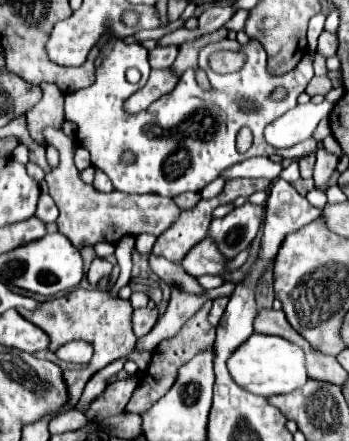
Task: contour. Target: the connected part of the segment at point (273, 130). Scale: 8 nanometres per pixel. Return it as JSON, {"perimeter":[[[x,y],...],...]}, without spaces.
{"perimeter":[[[323,101],[319,105],[307,103],[307,105],[297,105],[295,109],[287,111],[273,123],[265,127],[265,141],[273,145],[275,149],[281,147],[291,147],[299,141],[305,141],[313,137],[317,125],[321,119],[327,119],[333,109],[333,103]]]}

